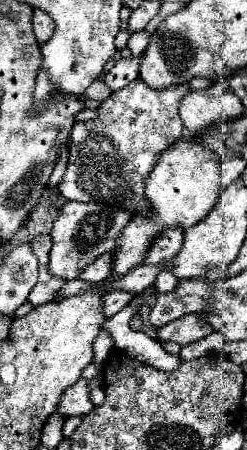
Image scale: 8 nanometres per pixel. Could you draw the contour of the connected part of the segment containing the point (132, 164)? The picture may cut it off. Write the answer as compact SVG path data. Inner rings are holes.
M141 77L113 91L111 97L99 105L95 119L73 125L69 163L59 183L59 193L69 201L115 203L133 217L145 213L145 179L153 171L153 165L157 165L161 151L183 135L179 103L185 93L189 93L189 85L149 89Z

